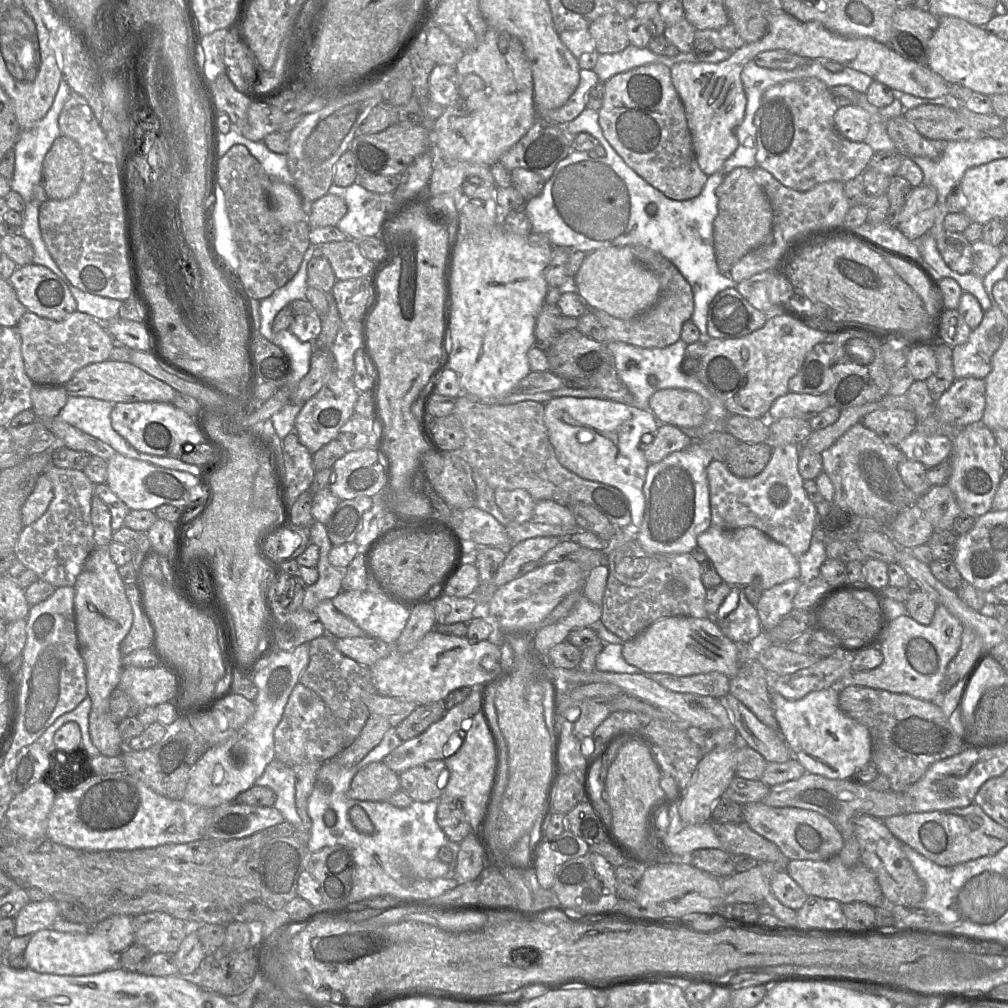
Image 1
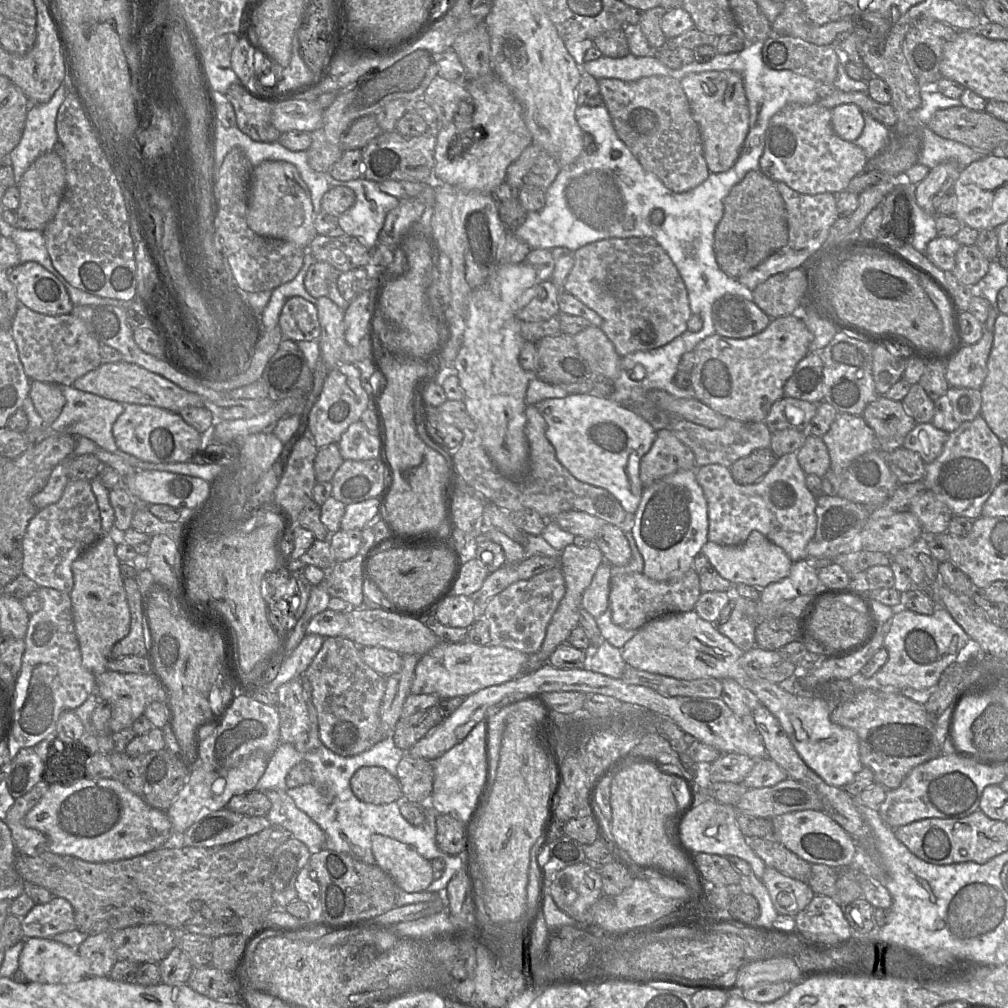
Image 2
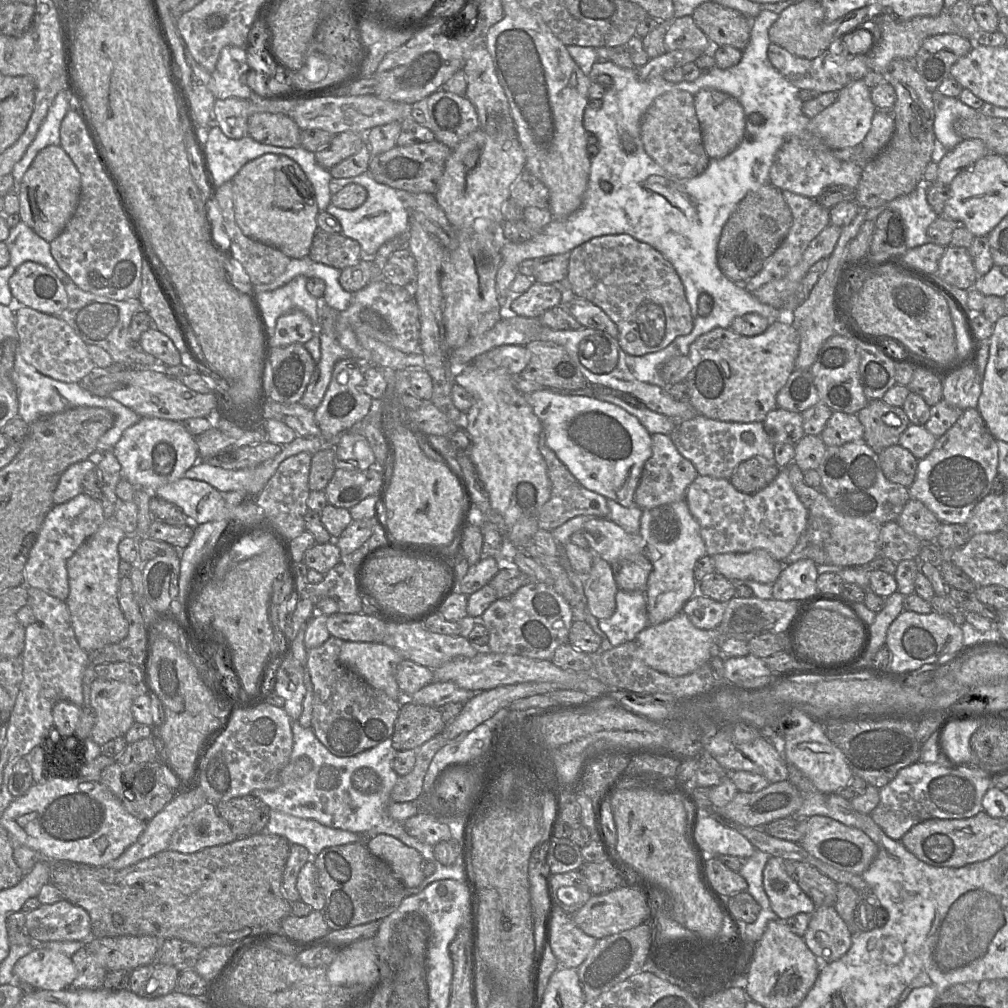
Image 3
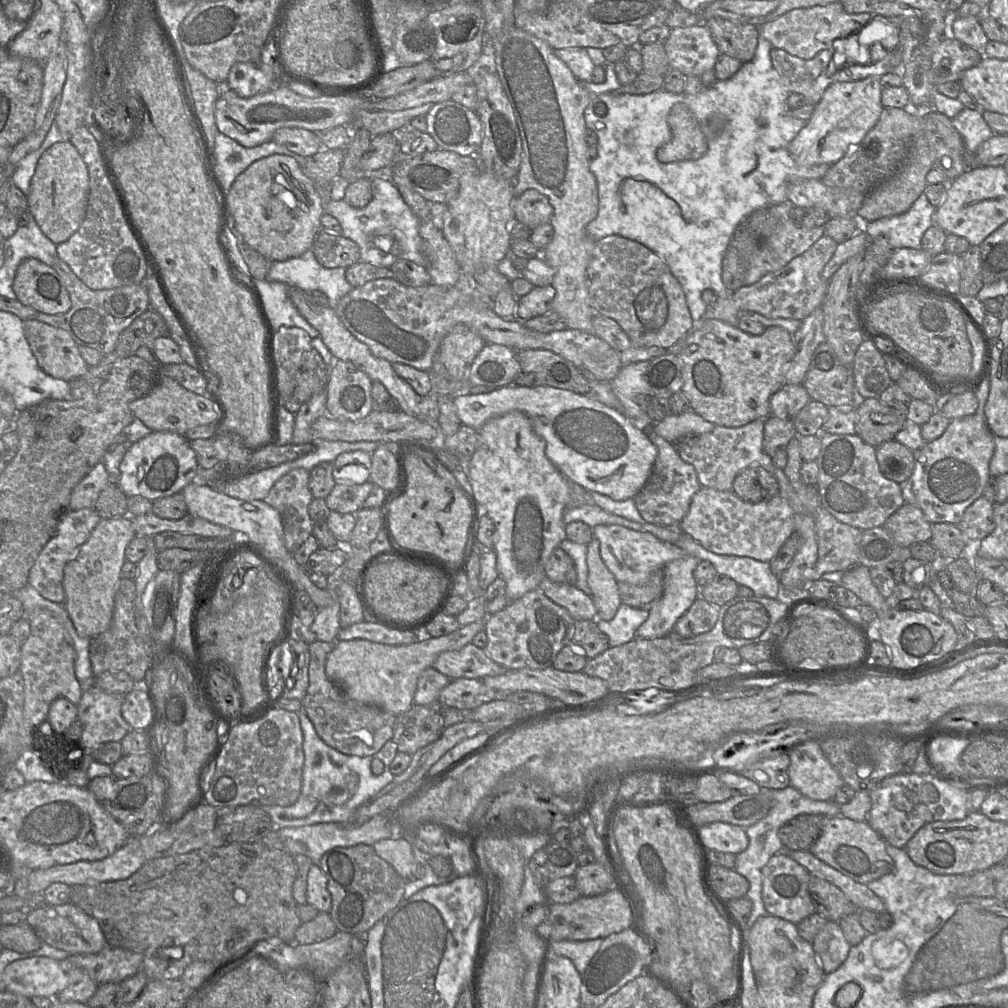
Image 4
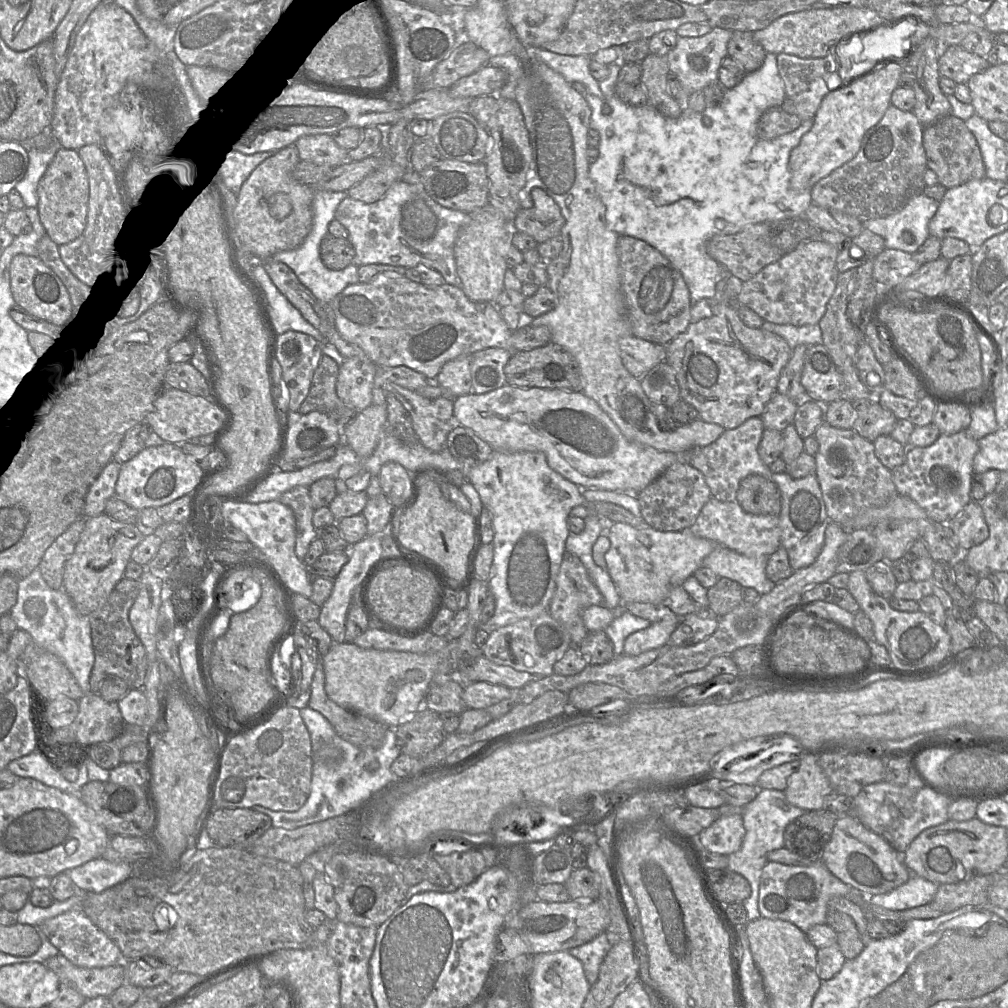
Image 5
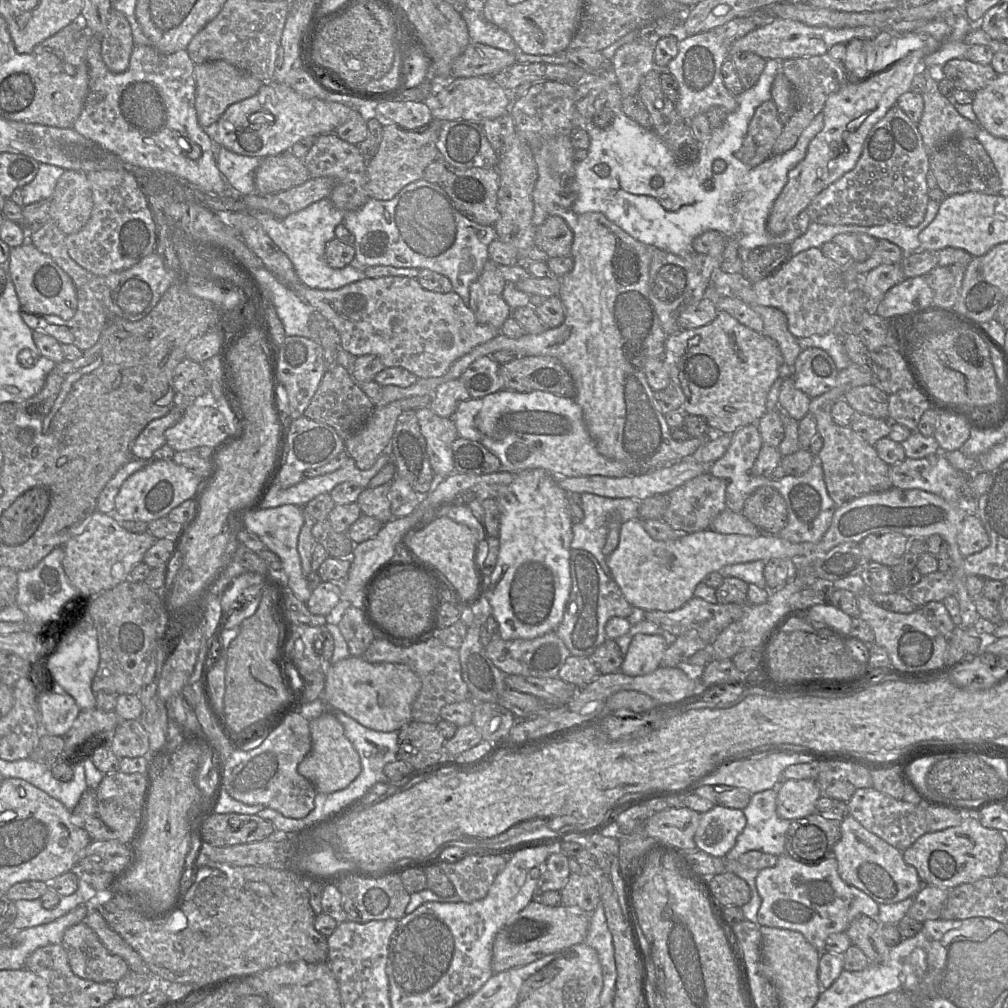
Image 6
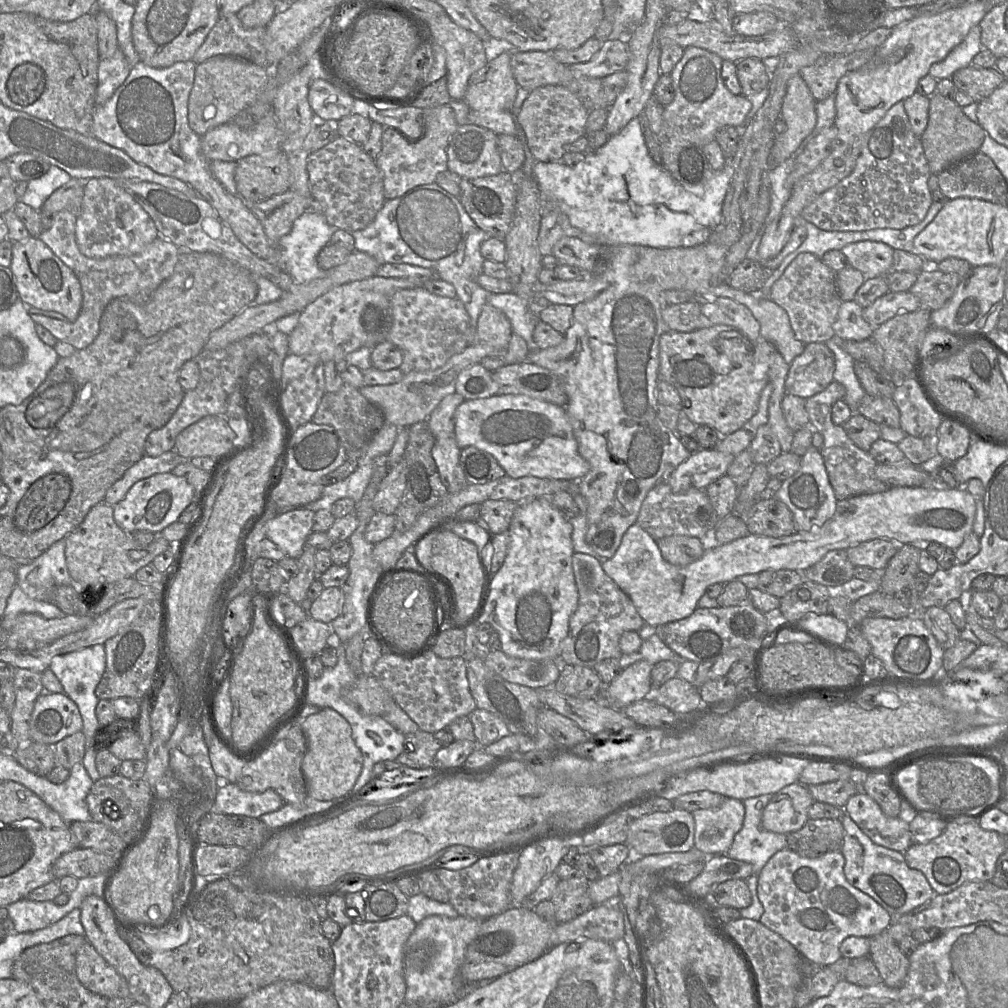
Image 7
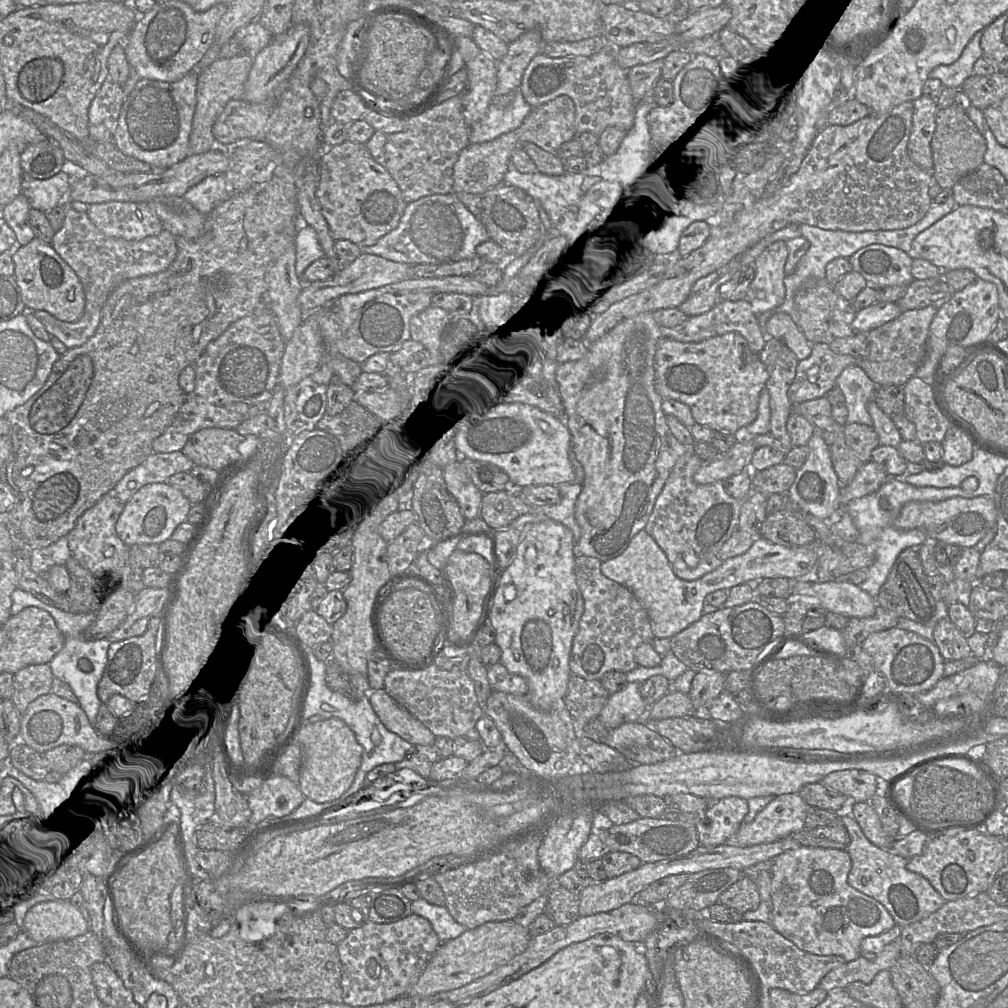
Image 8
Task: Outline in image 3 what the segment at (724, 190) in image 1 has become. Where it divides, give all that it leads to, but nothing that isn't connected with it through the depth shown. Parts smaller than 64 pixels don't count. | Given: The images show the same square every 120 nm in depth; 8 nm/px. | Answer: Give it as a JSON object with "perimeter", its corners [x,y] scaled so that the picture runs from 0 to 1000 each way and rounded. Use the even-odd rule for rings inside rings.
{"perimeter":[[[764,182],[742,190],[728,205],[717,224],[711,245],[715,270],[725,279],[738,282],[759,263],[787,221],[783,203],[774,188]]]}

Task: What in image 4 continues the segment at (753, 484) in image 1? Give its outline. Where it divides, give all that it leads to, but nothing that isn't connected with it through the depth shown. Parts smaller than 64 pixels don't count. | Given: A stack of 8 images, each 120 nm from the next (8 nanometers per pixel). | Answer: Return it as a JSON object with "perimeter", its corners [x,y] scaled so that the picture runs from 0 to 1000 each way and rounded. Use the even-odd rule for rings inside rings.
{"perimeter":[[[695,483],[686,496],[681,512],[674,520],[699,545],[713,551],[744,553],[763,559],[778,539],[789,528],[788,508],[774,491],[746,500],[733,494],[727,487]]]}

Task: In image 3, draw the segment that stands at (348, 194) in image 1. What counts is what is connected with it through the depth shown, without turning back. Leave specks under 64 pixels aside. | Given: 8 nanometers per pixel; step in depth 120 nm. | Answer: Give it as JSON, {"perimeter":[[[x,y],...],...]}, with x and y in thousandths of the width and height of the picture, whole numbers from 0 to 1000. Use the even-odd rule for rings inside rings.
{"perimeter":[[[365,171],[348,177],[329,177],[326,182],[328,193],[348,182],[356,183],[364,188],[363,199],[352,208],[338,207],[327,201],[323,210],[335,217],[341,234],[353,238],[358,244],[359,251],[369,255],[382,240],[404,233],[407,226],[407,208],[402,204],[394,188],[374,181]]]}

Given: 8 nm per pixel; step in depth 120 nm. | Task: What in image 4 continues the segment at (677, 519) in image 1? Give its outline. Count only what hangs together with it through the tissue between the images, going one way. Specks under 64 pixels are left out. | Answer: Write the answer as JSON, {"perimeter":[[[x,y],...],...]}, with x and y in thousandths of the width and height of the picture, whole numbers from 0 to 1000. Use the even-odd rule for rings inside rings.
{"perimeter":[[[687,551],[663,558],[659,565],[658,588],[646,600],[643,614],[632,624],[631,632],[639,634],[657,633],[668,627],[671,617],[694,591],[694,582],[688,573],[688,565],[694,556]]]}

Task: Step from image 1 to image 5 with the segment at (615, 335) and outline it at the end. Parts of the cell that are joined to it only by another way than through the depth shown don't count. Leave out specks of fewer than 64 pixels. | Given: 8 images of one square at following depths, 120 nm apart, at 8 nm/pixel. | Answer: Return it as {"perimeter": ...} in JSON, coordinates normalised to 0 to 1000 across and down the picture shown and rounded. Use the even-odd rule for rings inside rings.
{"perimeter":[[[615,233],[612,250],[616,268],[616,286],[629,333],[662,342],[686,321],[685,290],[677,272],[652,247],[638,238]]]}

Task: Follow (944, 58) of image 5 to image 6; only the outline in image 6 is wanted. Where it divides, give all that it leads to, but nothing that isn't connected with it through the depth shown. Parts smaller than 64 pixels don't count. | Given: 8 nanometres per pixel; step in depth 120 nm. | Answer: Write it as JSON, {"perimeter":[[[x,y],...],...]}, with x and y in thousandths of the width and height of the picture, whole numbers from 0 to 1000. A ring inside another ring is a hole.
{"perimeter":[[[958,58],[941,60],[933,69],[948,88],[967,92],[977,86],[990,73],[983,63],[975,64]]]}

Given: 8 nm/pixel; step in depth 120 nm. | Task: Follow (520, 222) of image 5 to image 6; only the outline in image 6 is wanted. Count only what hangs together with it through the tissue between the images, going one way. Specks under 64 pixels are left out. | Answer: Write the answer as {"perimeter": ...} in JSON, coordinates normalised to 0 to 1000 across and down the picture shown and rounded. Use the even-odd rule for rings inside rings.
{"perimeter":[[[546,214],[530,226],[530,238],[545,256],[563,255],[565,254],[568,231],[560,217]]]}

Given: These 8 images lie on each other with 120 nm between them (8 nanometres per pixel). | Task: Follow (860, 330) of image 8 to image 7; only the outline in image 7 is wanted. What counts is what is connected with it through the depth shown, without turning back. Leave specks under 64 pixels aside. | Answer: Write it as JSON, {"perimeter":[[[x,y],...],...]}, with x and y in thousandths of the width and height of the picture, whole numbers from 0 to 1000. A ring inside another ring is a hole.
{"perimeter":[[[903,289],[881,290],[862,305],[856,314],[866,324],[871,324],[887,313],[907,310],[915,305],[913,298]]]}

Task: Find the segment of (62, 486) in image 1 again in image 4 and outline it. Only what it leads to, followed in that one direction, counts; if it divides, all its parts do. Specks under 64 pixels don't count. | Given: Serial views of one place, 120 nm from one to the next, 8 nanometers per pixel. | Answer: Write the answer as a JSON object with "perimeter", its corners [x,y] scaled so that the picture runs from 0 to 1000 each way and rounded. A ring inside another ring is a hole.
{"perimeter":[[[93,504],[68,506],[63,511],[57,521],[55,531],[44,542],[29,567],[28,579],[35,583],[42,592],[58,599],[63,599],[63,563],[77,551],[80,542],[88,535],[99,516],[100,513]]]}

